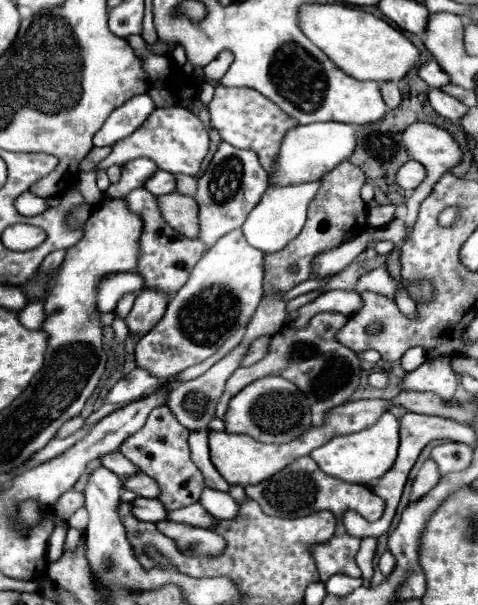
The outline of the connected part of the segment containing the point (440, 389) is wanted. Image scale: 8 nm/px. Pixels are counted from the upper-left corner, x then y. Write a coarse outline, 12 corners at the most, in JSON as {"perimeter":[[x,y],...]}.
{"perimeter":[[450,355],[428,359],[406,373],[402,389],[454,397],[458,377]]}

